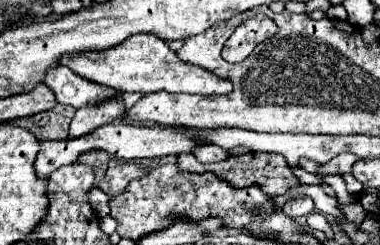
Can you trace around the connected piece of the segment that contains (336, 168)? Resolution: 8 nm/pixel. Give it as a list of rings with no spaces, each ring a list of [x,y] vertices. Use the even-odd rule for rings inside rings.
[[[346,151],[346,153],[340,153],[336,159],[328,161],[328,165],[322,165],[322,167],[320,167],[320,173],[322,173],[322,175],[328,175],[328,173],[344,175],[344,173],[350,173],[350,169],[352,169],[352,165],[354,165],[356,161],[358,161],[358,157]]]

